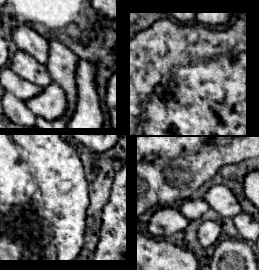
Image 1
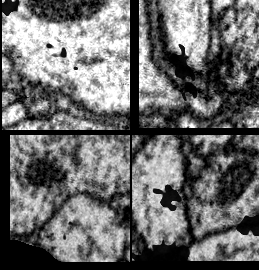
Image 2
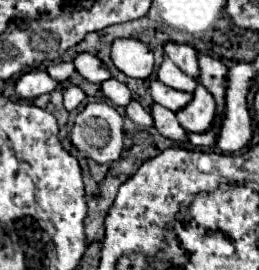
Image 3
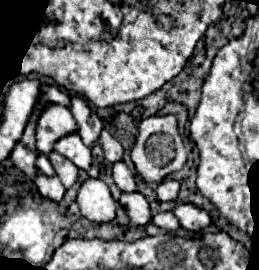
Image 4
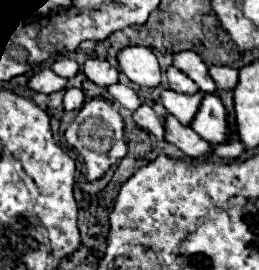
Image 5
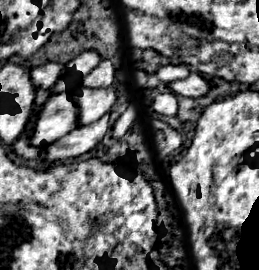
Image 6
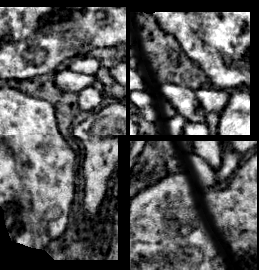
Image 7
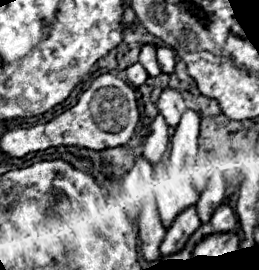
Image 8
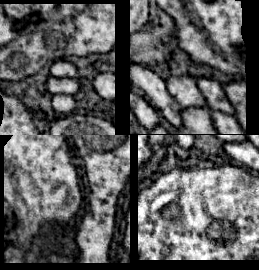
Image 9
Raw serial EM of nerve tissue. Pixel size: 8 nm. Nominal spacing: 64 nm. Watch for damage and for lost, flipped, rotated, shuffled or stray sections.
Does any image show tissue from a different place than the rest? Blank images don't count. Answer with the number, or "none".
2

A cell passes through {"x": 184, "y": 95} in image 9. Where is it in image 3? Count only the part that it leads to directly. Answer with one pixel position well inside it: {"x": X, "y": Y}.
{"x": 169, "y": 74}

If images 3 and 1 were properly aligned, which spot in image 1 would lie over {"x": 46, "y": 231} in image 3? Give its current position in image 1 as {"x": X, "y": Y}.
{"x": 42, "y": 221}

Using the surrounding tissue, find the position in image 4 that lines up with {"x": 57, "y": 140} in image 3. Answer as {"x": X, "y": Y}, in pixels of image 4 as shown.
{"x": 199, "y": 158}

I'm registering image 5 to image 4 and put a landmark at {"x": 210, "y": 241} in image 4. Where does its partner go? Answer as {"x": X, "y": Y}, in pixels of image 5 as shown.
{"x": 15, "y": 67}

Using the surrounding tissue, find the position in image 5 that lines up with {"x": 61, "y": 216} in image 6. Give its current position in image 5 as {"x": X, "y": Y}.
{"x": 211, "y": 220}

